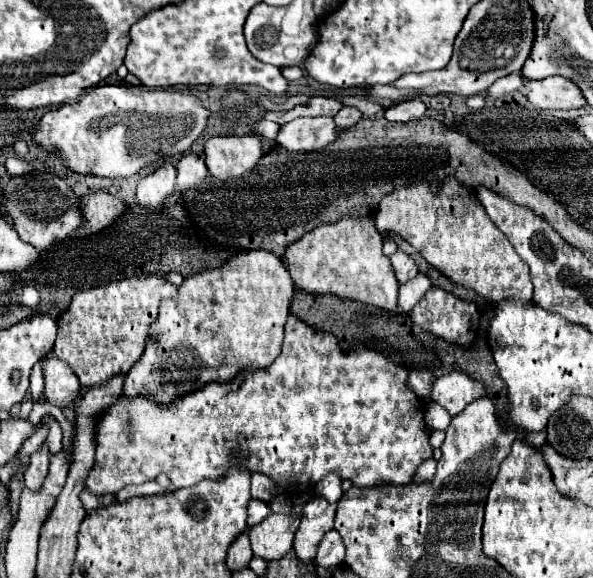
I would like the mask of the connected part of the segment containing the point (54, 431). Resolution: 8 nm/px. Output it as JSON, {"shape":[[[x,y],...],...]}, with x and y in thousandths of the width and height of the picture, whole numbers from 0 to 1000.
{"shape":[[[76,718],[71,725],[71,732],[83,739],[83,749],[78,760],[78,766],[86,784],[96,784],[105,777],[105,742],[98,730],[86,720]]]}

